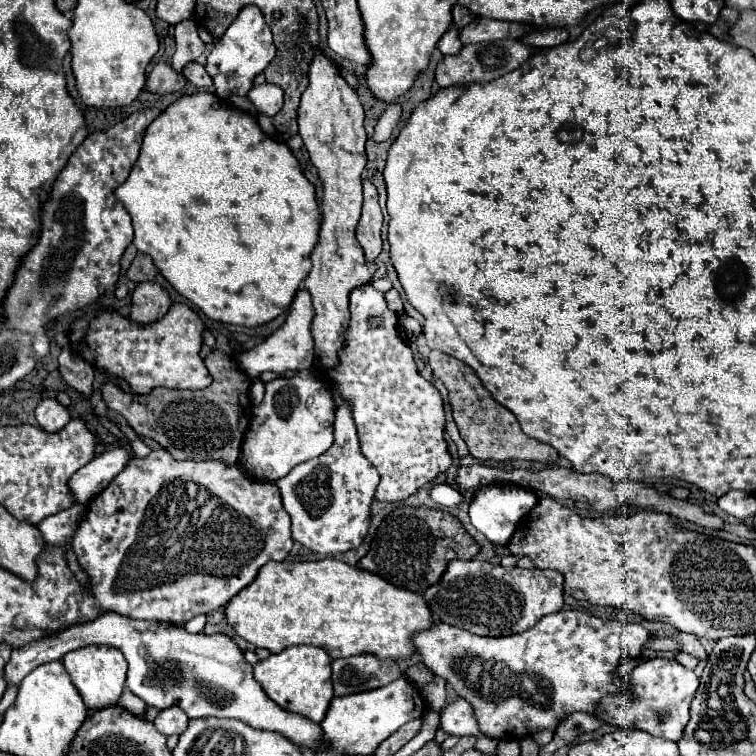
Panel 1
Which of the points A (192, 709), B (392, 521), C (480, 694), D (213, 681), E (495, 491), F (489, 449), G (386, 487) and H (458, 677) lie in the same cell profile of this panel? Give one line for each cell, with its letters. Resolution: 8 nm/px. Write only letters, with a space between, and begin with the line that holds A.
A D
B
C H
E
F
G

